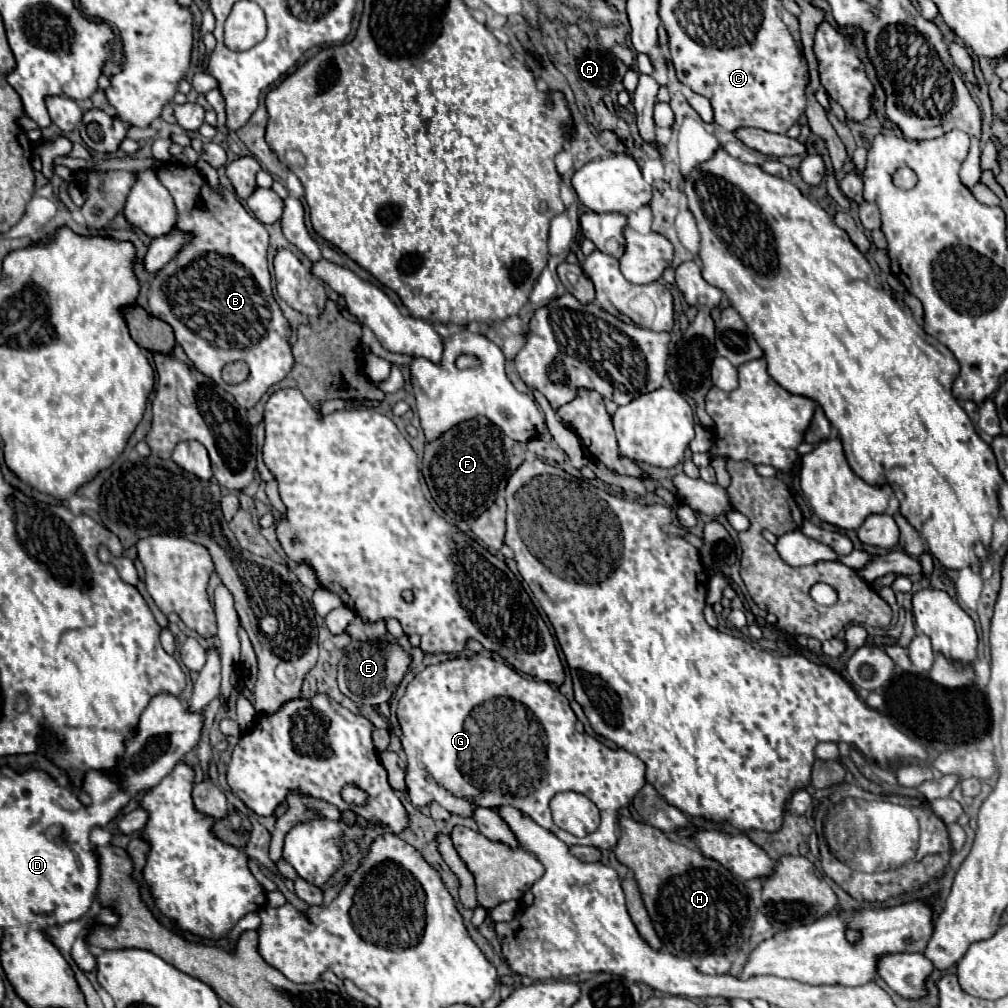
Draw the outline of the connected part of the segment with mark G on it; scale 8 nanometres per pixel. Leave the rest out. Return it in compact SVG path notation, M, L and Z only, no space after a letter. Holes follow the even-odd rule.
M483 655L457 657L439 665L425 667L407 685L407 691L397 707L397 719L403 731L401 737L403 751L407 755L407 771L405 771L407 793L415 807L431 805L435 801L453 815L473 817L473 811L477 807L499 809L511 805L519 809L523 815L527 815L531 821L541 825L543 829L551 831L567 845L593 845L605 851L617 845L615 829L617 829L619 809L631 805L633 797L645 785L645 763L639 757L623 749L613 751L595 737L587 733L579 733L575 729L577 717L563 693L559 693L545 681L525 679L515 669L491 657L483 657ZM559 791L577 791L581 795L587 795L599 807L601 823L597 831L579 839L553 825L549 801Z

